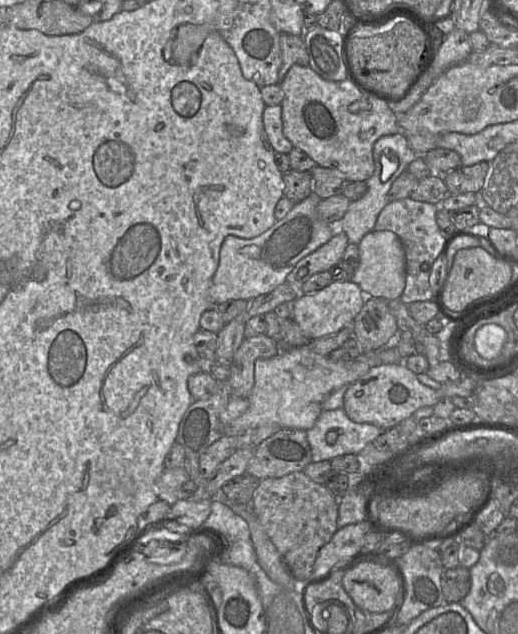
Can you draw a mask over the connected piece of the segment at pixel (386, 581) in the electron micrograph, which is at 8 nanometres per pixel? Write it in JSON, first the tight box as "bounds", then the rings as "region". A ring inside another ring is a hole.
{"bounds":[342,561,399,613],"region":[[[370,561],[345,570],[342,583],[354,603],[372,613],[389,612],[399,601],[399,583],[394,571]]]}

